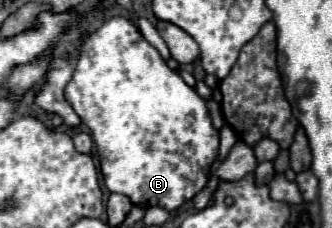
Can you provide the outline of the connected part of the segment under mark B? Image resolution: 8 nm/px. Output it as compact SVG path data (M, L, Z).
M113 17L113 19L105 21L97 31L93 31L87 37L87 41L83 41L83 45L79 47L79 59L77 59L77 67L75 67L73 79L65 85L65 99L75 109L75 113L81 117L81 121L91 129L93 141L95 141L95 145L99 149L99 157L101 157L101 173L103 173L103 179L105 179L105 185L107 185L109 191L127 195L139 207L159 205L159 207L165 207L167 211L175 211L185 201L191 201L205 187L205 183L209 179L211 165L213 165L213 161L219 155L219 131L211 125L211 117L209 117L209 111L205 107L205 101L181 79L179 73L169 69L167 61L159 55L159 51L151 43L145 41L145 37L141 35L139 27L135 23L131 23L129 19Z

